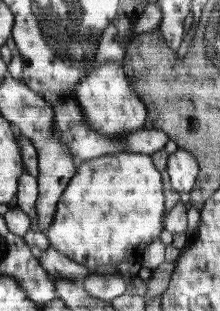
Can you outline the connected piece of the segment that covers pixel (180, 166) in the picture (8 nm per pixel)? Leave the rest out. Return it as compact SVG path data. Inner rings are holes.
M178 148L175 153L168 156L166 170L173 188L180 194L191 192L195 188L197 174L200 174L200 166L197 166L197 161L195 155L187 149Z

